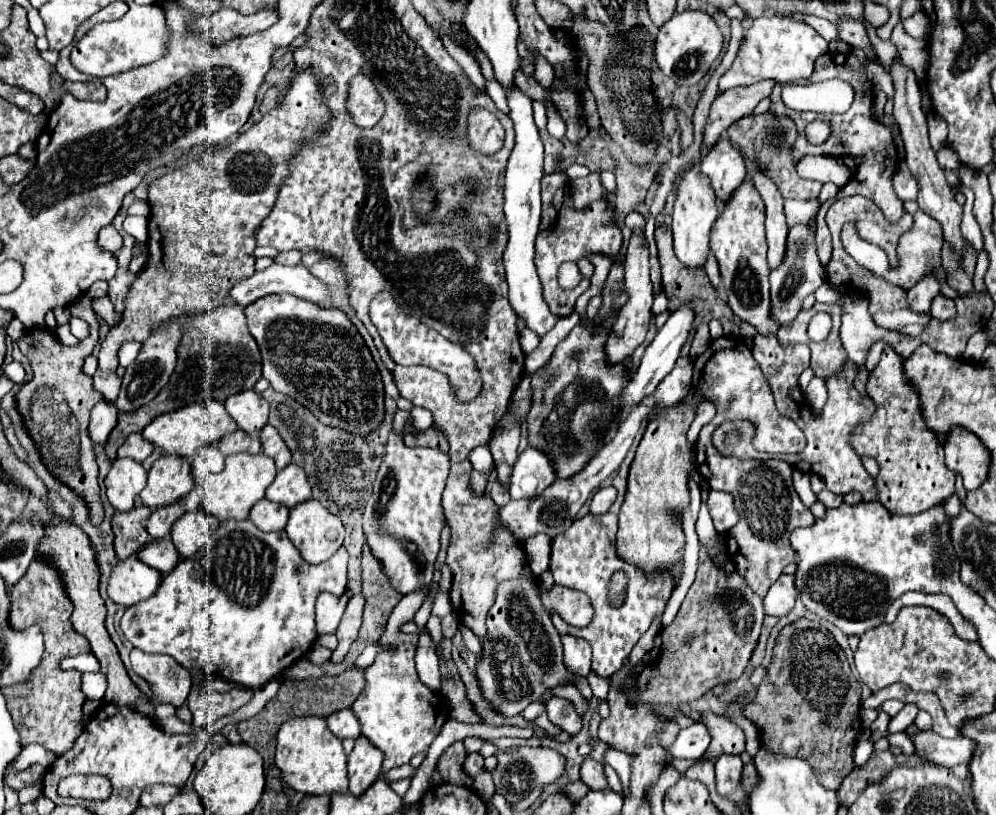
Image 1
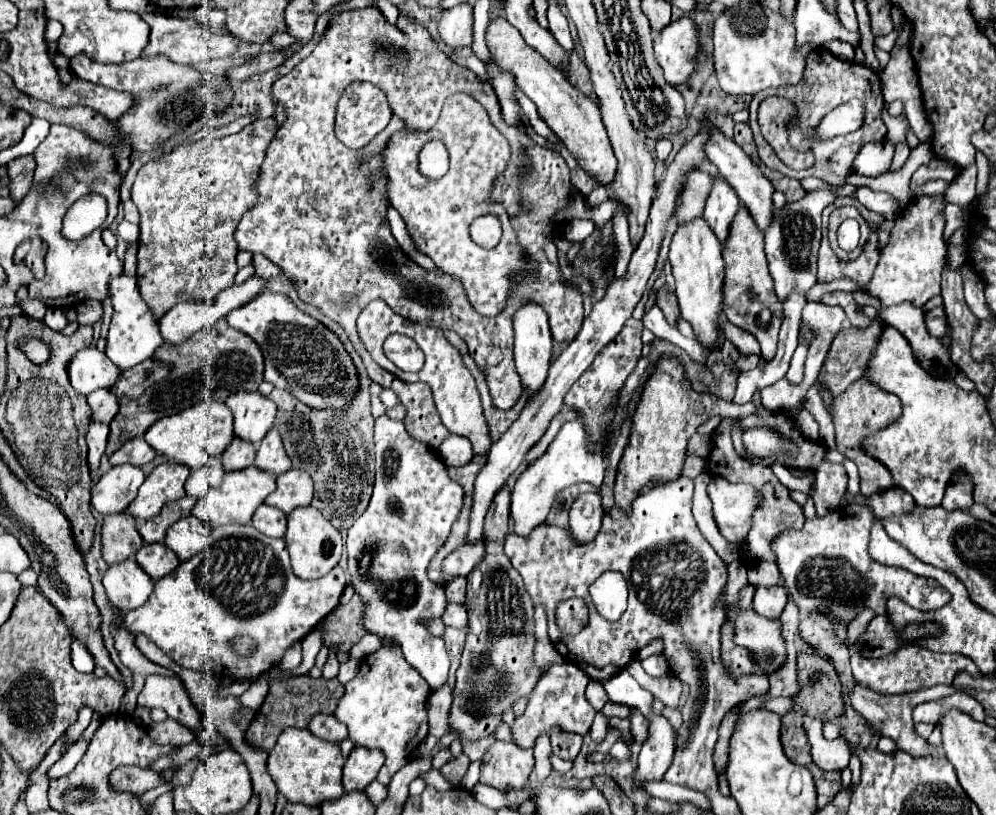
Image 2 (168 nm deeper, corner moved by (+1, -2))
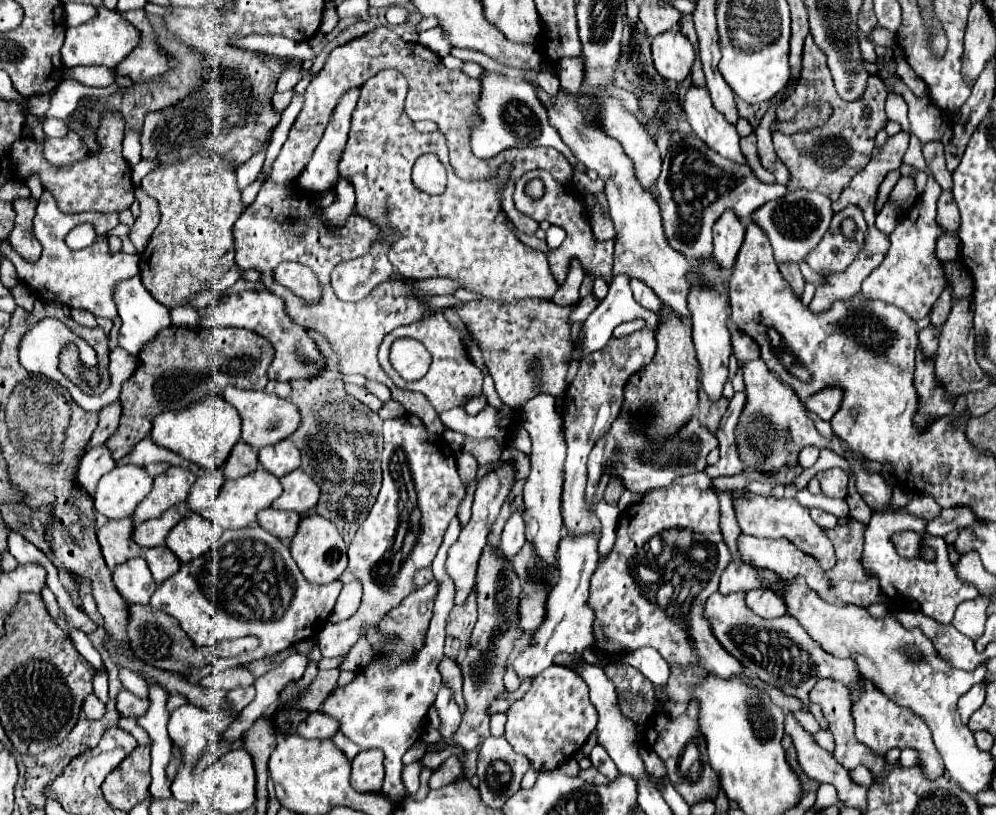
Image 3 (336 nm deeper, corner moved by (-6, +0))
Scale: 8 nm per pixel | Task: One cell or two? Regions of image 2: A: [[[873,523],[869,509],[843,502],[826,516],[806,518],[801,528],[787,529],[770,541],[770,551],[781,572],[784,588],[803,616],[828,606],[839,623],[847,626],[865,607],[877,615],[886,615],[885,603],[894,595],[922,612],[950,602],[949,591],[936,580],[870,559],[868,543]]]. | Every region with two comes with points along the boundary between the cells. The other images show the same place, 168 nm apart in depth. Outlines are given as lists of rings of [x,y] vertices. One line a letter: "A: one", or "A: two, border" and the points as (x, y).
A: one

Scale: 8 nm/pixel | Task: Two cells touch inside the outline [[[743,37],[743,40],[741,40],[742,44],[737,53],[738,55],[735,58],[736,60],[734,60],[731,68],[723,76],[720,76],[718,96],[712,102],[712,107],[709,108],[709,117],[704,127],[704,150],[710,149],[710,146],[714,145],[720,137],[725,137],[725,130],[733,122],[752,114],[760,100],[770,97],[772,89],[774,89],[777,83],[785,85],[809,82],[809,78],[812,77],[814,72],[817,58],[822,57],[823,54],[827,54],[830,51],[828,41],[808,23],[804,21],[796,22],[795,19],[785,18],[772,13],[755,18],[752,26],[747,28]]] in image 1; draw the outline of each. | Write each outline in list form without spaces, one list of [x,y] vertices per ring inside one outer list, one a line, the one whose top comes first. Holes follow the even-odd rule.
[[[772,13],[755,18],[752,26],[747,28],[743,37],[743,40],[741,40],[742,44],[737,53],[738,55],[735,58],[736,60],[734,60],[731,68],[723,76],[720,76],[718,95],[721,92],[730,90],[730,88],[755,84],[755,82],[766,79],[775,80],[776,83],[783,85],[809,82],[809,78],[812,77],[812,73],[814,72],[817,58],[822,57],[823,54],[827,54],[830,51],[828,41],[808,23],[804,21],[796,22],[795,19],[785,18]]]
[[[766,79],[721,92],[709,108],[709,117],[704,127],[704,150],[710,149],[720,137],[725,137],[725,130],[733,122],[752,114],[760,100],[770,97],[776,84],[775,80]]]

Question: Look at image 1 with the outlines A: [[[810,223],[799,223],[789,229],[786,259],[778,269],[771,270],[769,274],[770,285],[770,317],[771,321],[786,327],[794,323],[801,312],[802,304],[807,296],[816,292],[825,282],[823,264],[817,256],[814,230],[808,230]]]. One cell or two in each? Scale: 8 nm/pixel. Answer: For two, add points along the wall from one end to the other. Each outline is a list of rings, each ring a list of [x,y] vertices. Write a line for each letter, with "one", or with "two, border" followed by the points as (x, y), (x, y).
A: one

